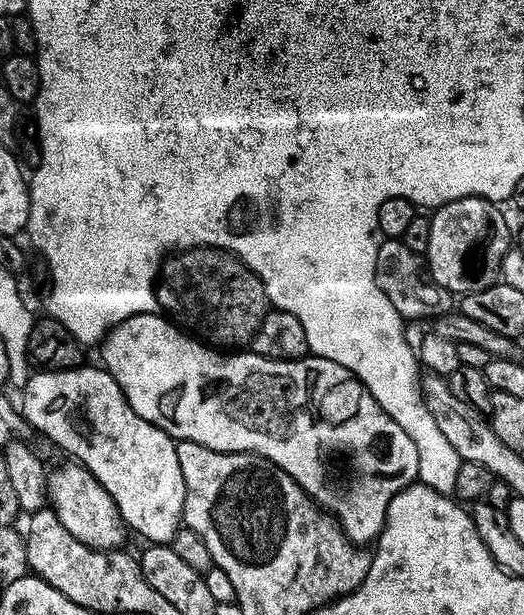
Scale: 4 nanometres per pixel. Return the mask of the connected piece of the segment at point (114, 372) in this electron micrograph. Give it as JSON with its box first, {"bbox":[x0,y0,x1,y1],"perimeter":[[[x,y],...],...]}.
{"bbox":[100,313,418,544],"perimeter":[[[161,313],[132,316],[111,328],[100,343],[101,365],[114,377],[116,384],[120,384],[132,412],[136,412],[136,416],[144,416],[144,420],[148,420],[153,426],[159,426],[169,438],[178,442],[204,444],[204,448],[212,448],[216,452],[248,452],[266,458],[284,472],[288,472],[292,476],[292,480],[296,480],[300,484],[300,488],[304,488],[307,496],[314,499],[323,511],[333,515],[351,542],[355,544],[373,543],[382,533],[382,525],[386,523],[386,513],[392,498],[417,479],[418,453],[416,444],[412,444],[412,440],[408,440],[408,432],[404,432],[404,428],[400,428],[400,424],[396,424],[396,420],[389,418],[382,405],[371,396],[363,382],[348,368],[327,358],[307,356],[295,358],[293,362],[281,362],[253,352],[247,352],[247,354],[242,354],[246,352],[223,352],[221,349],[207,344],[193,333],[179,328],[169,317],[166,317],[167,319],[162,317]]]}

